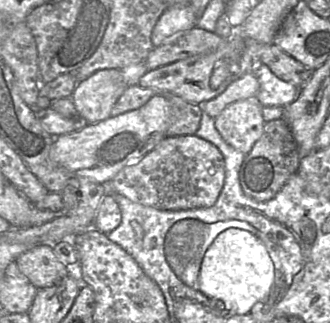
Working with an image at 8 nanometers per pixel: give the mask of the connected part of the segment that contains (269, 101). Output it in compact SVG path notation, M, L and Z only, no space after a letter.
M258 62L253 72L260 84L256 100L262 107L285 108L298 97L301 88L278 78L265 64Z

